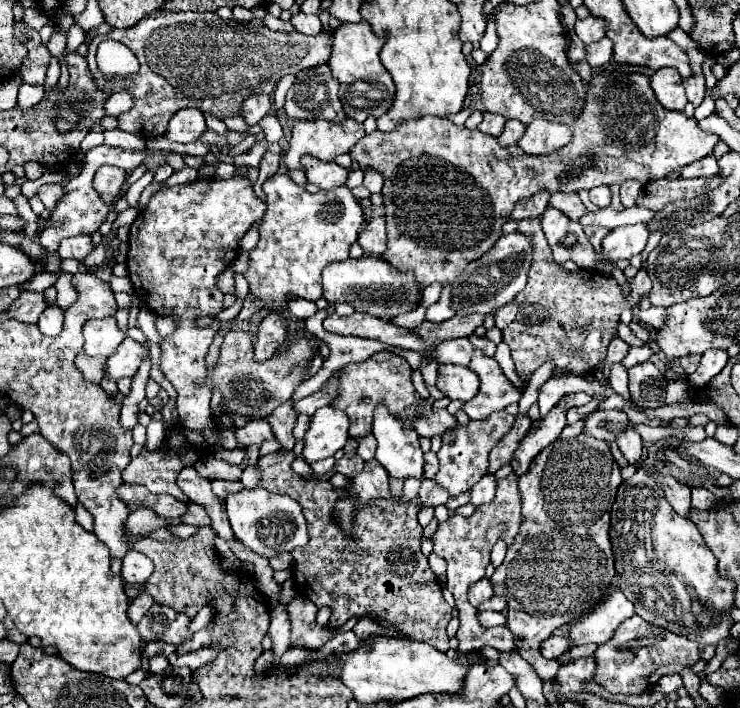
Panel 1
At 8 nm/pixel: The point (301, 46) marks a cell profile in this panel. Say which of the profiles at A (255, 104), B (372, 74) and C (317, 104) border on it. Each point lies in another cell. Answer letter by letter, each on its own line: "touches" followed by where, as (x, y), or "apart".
A: touches (247, 97)
B: touches (331, 46)
C: touches (310, 67)

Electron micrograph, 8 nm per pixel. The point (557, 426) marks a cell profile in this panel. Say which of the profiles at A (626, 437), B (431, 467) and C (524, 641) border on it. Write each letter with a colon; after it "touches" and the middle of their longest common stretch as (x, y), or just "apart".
A: apart
B: apart
C: touches (536, 455)

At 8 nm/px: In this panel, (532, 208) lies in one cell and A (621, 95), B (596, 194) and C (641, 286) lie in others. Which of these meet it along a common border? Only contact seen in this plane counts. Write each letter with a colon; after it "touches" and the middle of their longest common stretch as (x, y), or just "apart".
A: touches (527, 197)
B: apart
C: touches (528, 218)

